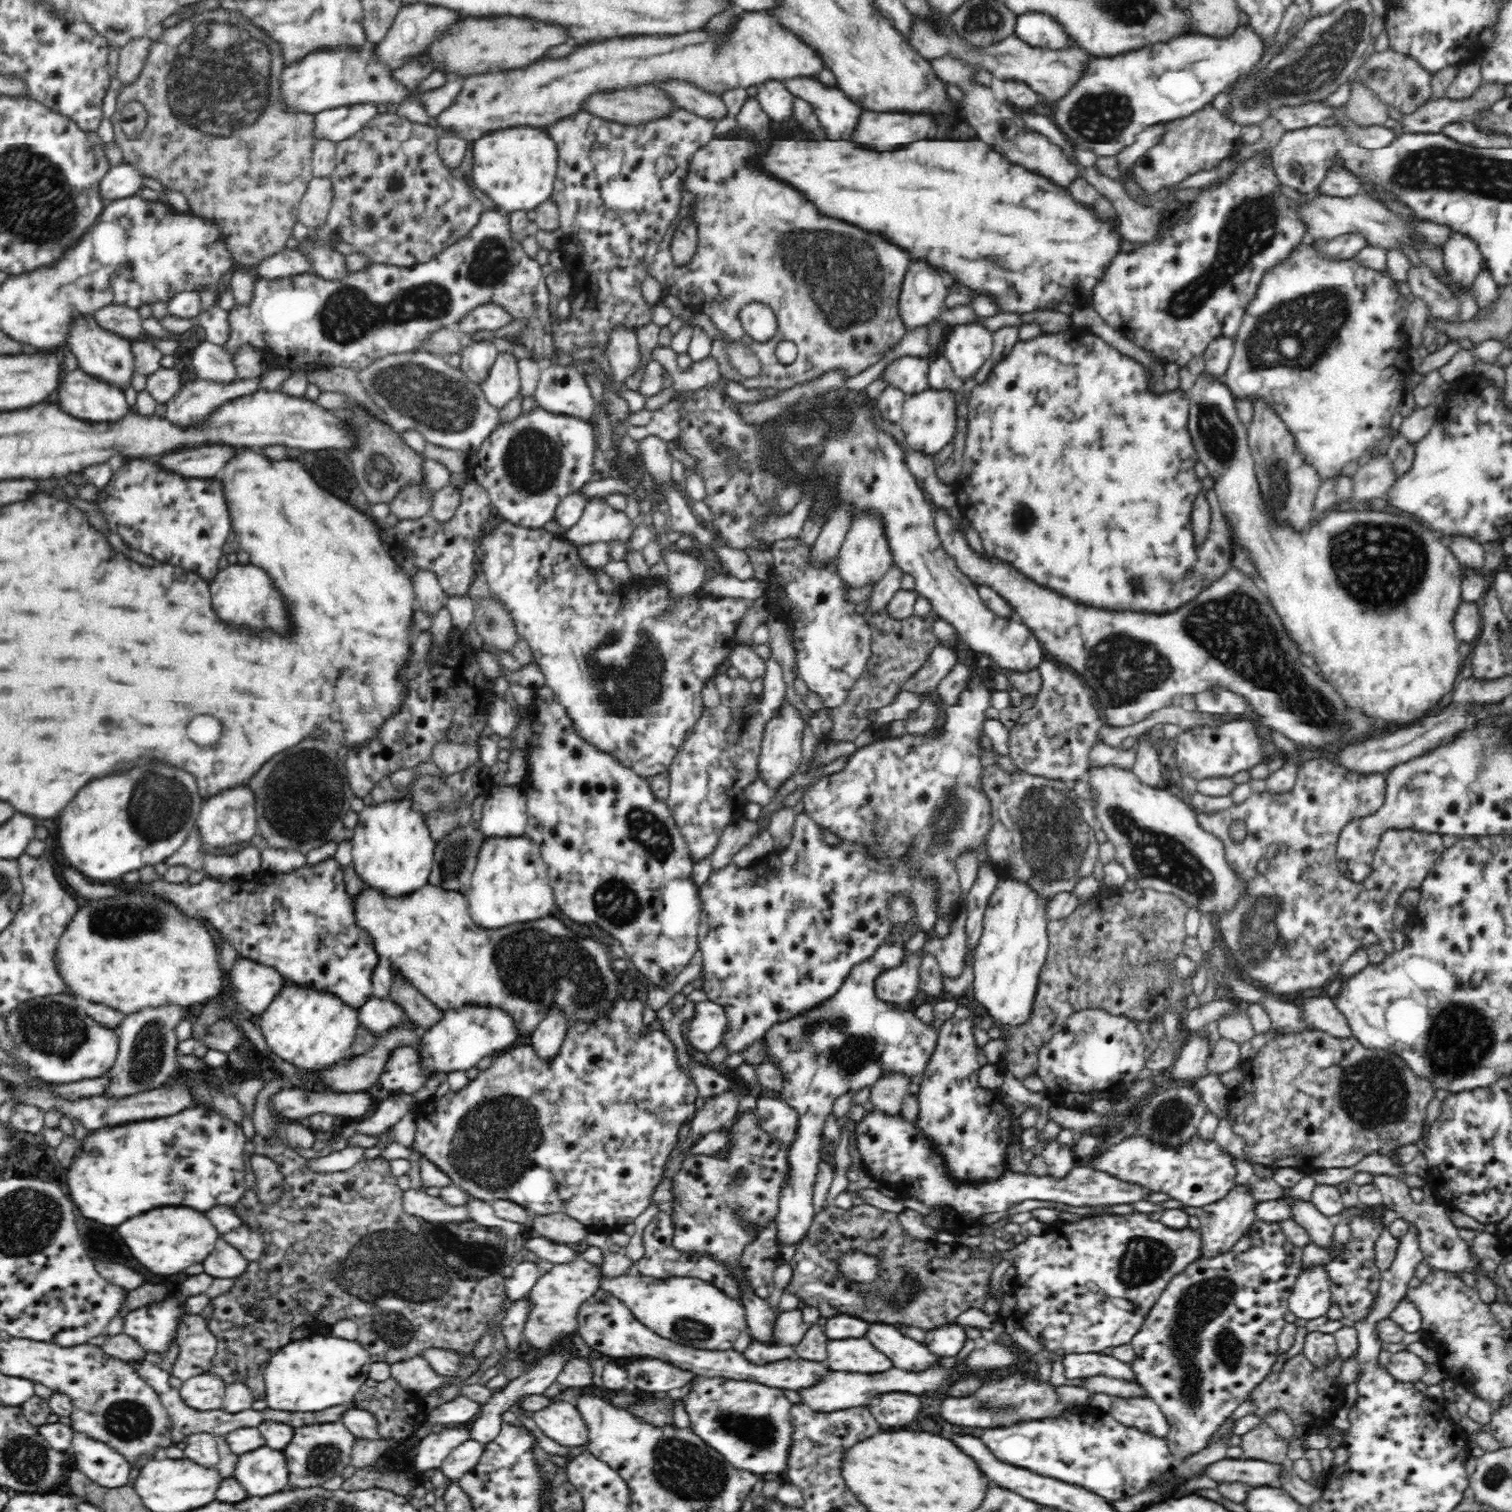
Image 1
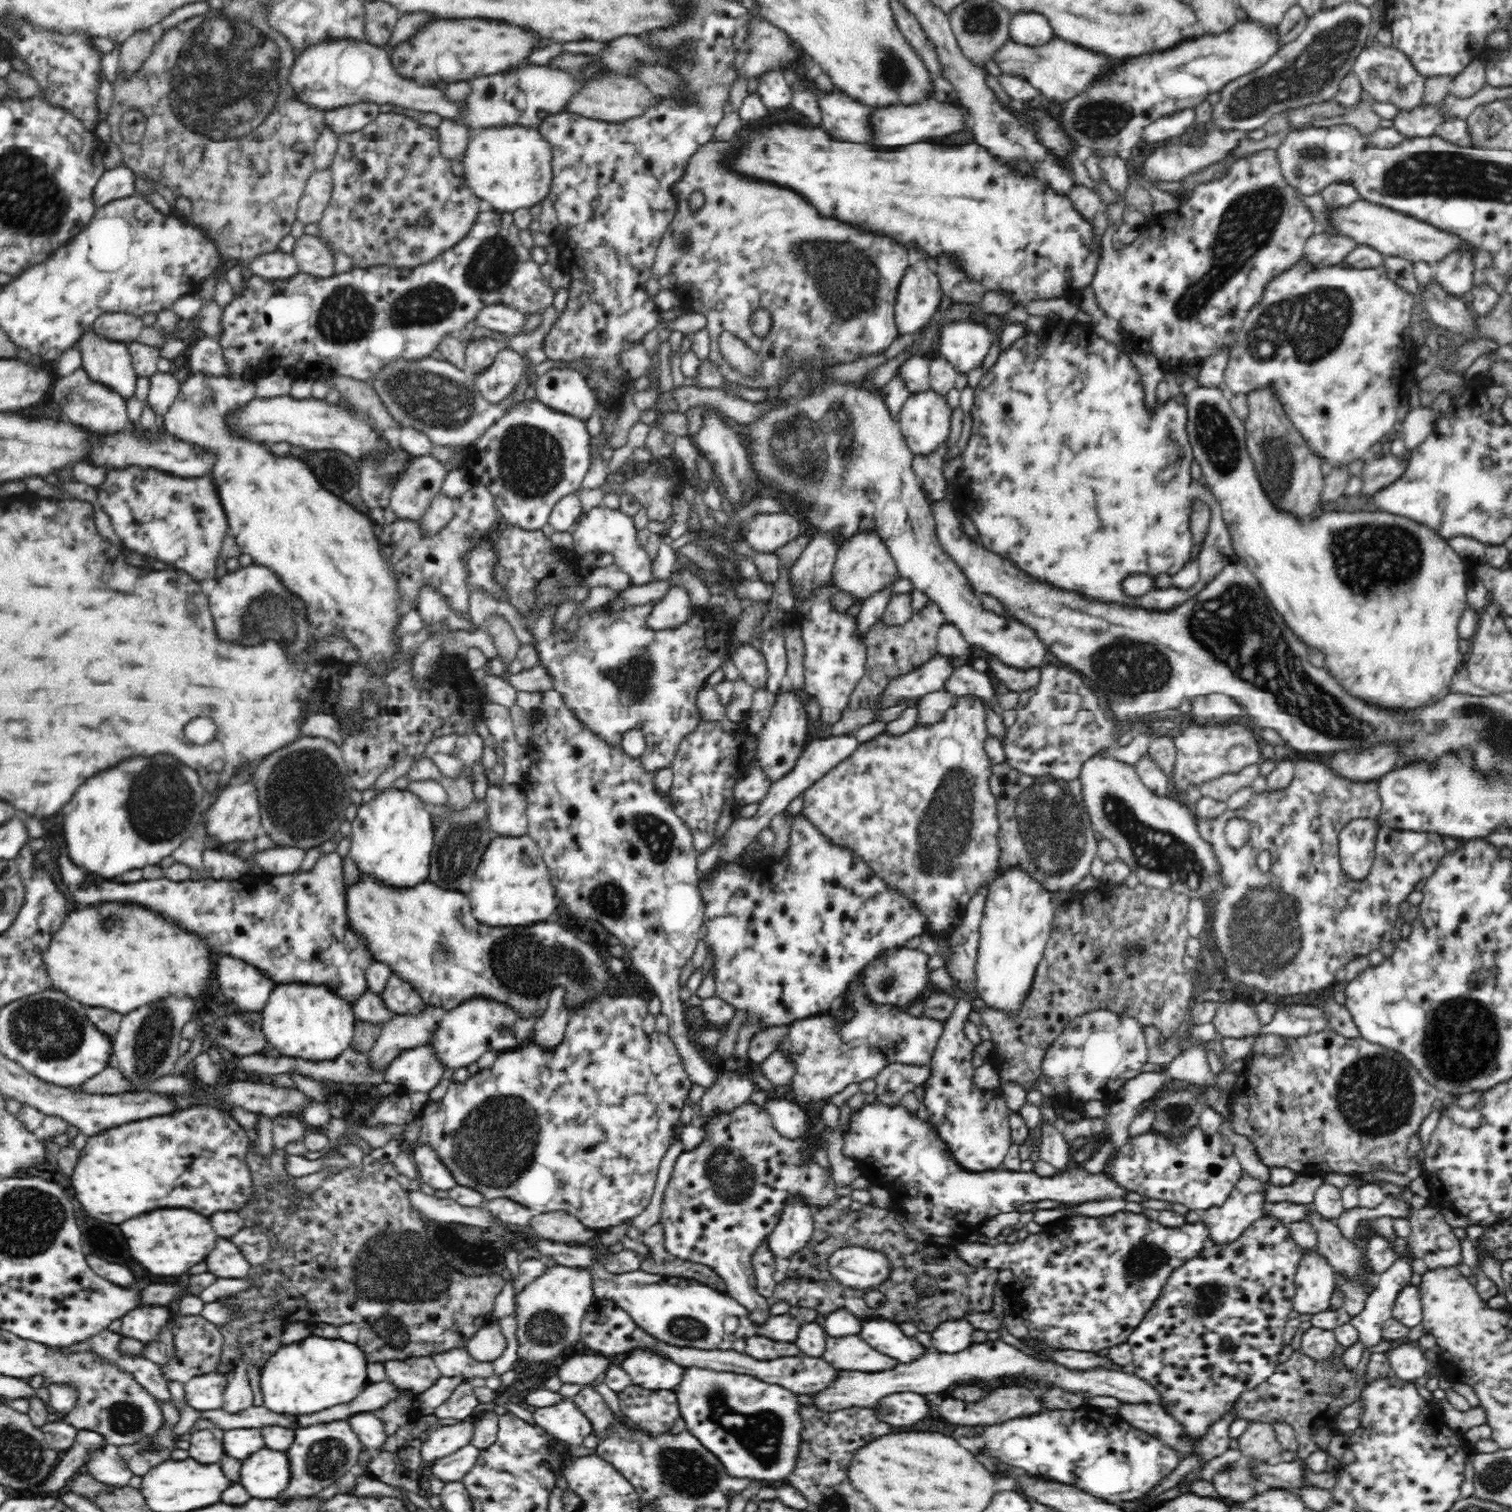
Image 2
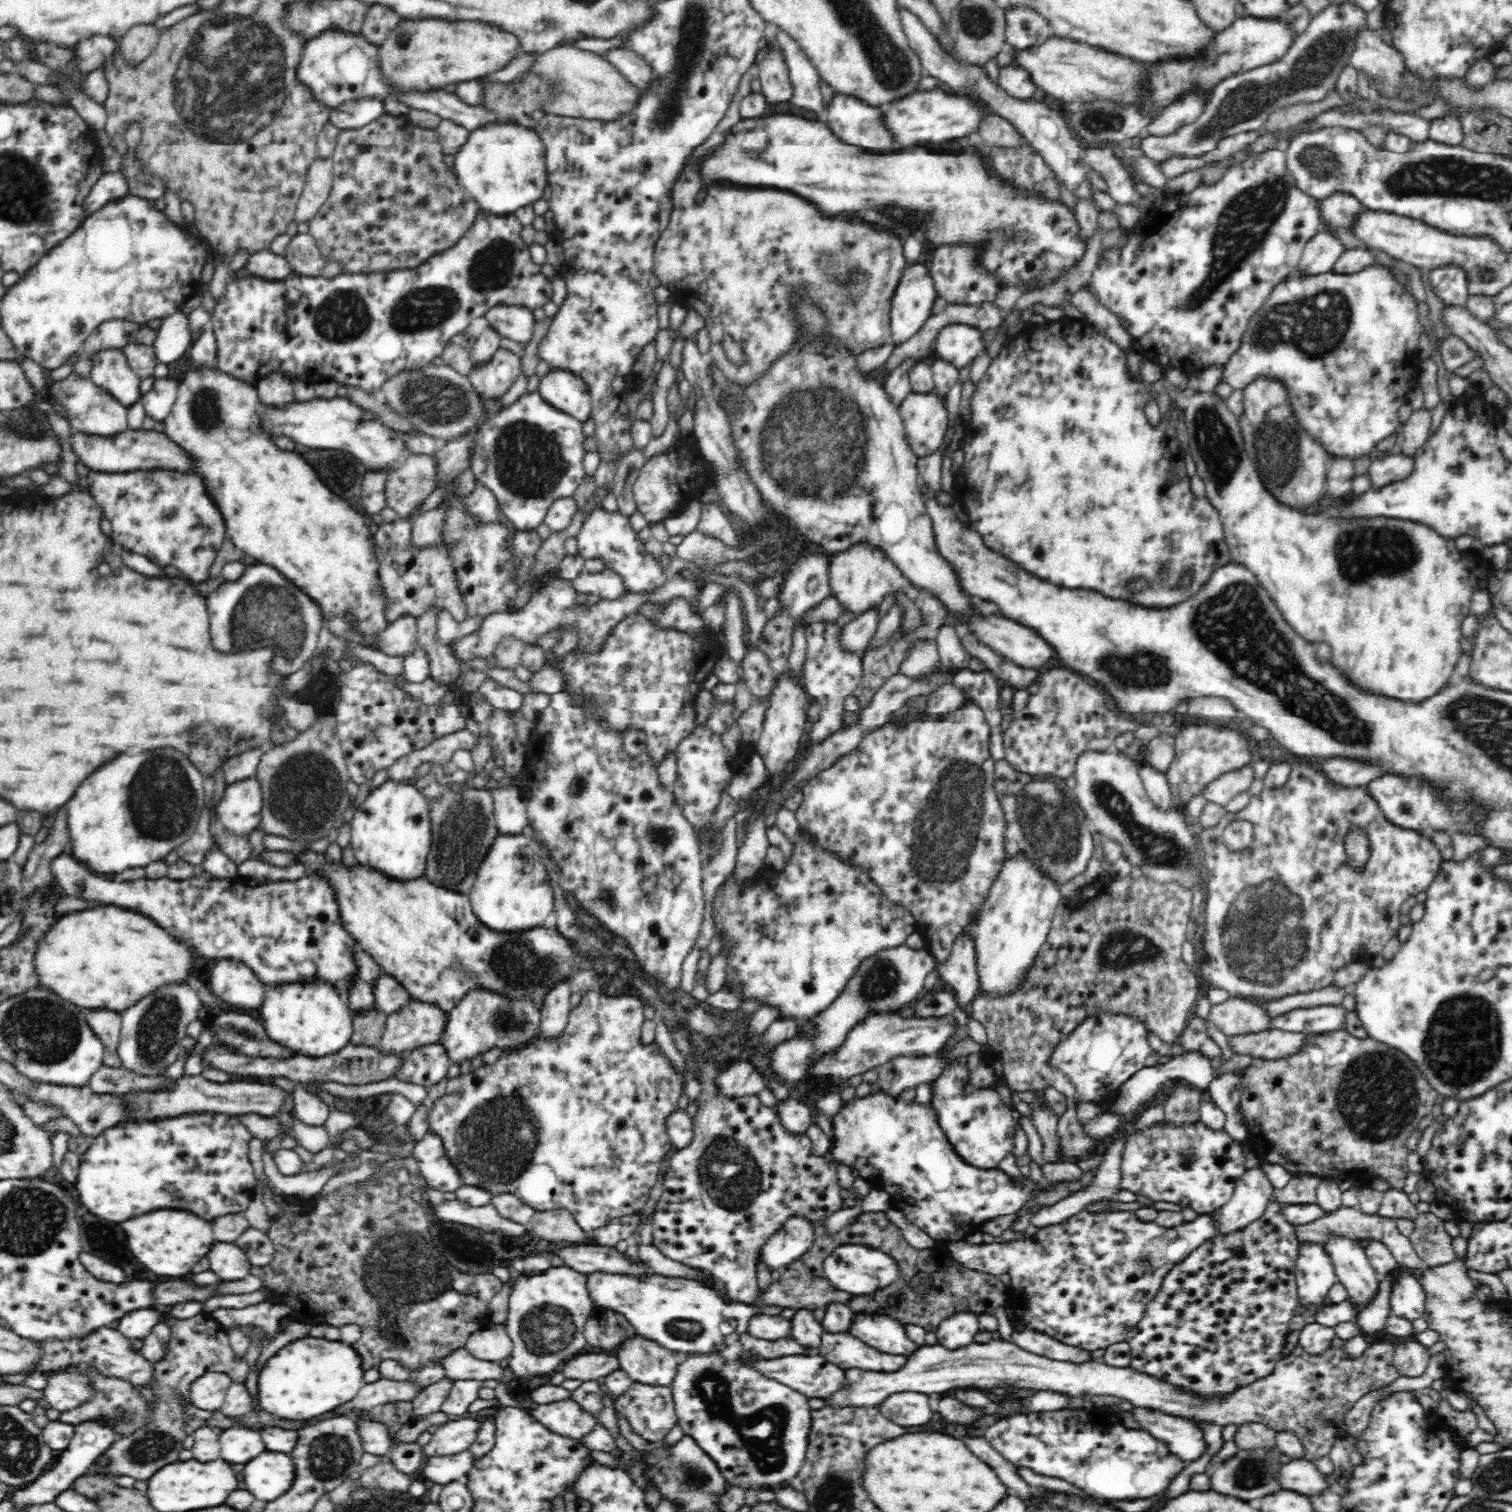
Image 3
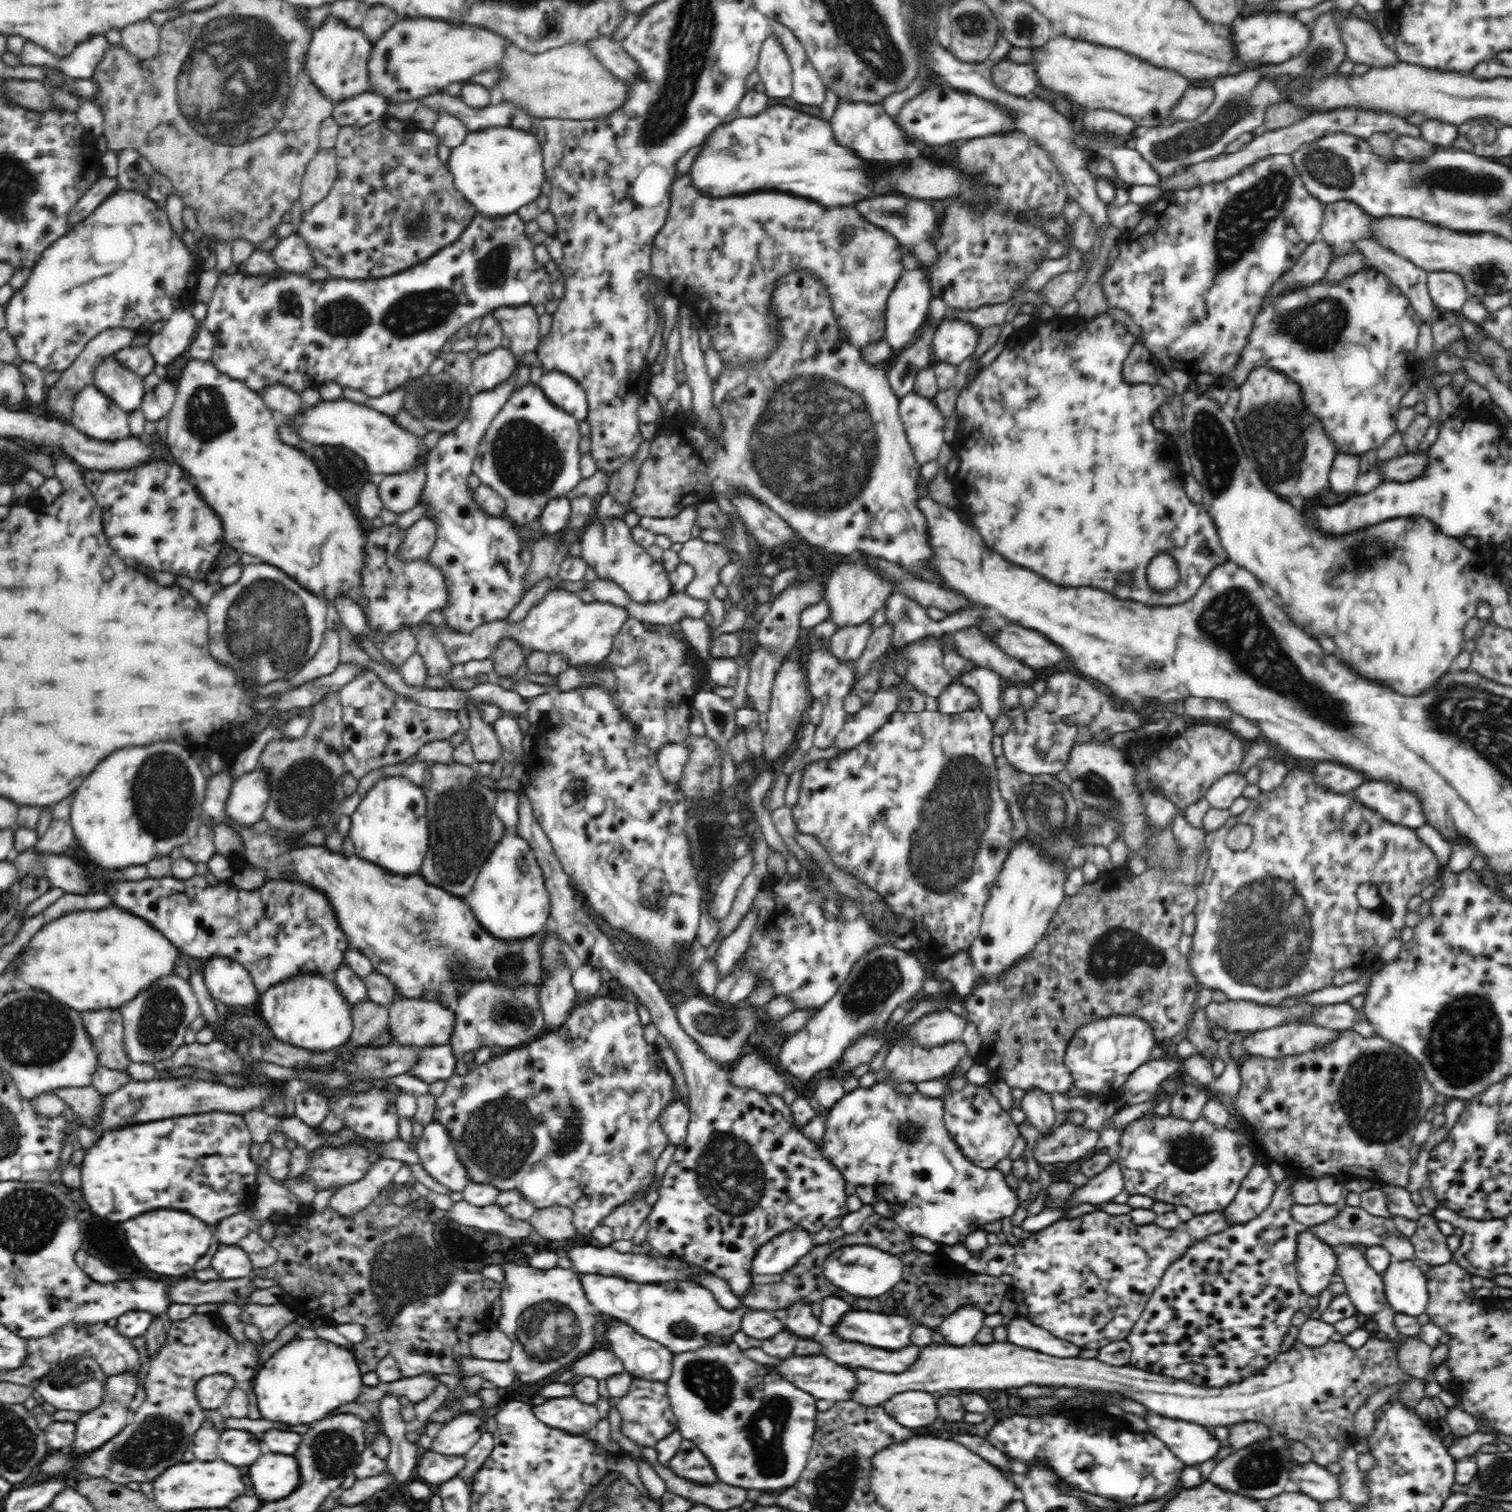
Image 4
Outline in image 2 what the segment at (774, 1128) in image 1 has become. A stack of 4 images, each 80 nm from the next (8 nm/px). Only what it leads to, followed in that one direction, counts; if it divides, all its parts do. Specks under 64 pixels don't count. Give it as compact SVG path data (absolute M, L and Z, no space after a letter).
M772 1100L765 1105L772 1115L772 1121L782 1136L790 1139L803 1137L808 1133L808 1111L795 1100Z

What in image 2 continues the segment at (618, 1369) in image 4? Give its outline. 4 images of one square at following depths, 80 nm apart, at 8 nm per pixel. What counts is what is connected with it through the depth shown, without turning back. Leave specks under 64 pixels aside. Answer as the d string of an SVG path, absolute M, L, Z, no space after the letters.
M591 1352L590 1354L575 1355L570 1357L561 1366L560 1370L556 1370L556 1376L560 1376L562 1383L569 1384L590 1384L600 1376L605 1374L608 1370L616 1364L611 1356L597 1354Z

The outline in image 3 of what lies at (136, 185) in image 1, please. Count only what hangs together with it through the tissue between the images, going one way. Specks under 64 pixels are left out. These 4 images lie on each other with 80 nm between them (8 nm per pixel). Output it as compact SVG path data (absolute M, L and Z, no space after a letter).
M104 173L83 198L81 204L82 212L86 216L92 214L110 199L121 197L126 193L128 193L127 184L124 181L124 177L122 177L122 173Z

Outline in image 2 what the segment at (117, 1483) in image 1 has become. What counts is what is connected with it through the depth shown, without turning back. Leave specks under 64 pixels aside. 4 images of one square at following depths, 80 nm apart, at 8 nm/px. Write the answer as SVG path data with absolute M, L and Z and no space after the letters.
M100 1450L100 1452L90 1454L90 1458L92 1460L86 1466L90 1470L86 1472L92 1472L94 1478L98 1478L100 1482L108 1486L124 1488L130 1484L130 1480L133 1480L132 1472L126 1469L124 1461L118 1456L110 1457L104 1453L104 1450Z

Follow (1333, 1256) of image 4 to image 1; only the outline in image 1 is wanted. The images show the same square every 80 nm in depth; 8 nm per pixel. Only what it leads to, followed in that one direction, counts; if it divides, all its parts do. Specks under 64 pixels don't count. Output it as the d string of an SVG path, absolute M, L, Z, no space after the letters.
M1325 1264L1302 1268L1289 1298L1289 1310L1305 1320L1325 1315L1331 1306L1332 1287Z

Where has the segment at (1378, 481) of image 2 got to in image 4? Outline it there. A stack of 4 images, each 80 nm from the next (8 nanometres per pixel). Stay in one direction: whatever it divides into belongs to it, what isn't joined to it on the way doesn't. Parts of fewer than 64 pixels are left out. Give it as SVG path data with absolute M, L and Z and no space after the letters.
M1426 451L1409 453L1384 461L1380 469L1384 473L1384 480L1412 482L1426 472L1426 468L1430 466L1430 459L1429 452Z

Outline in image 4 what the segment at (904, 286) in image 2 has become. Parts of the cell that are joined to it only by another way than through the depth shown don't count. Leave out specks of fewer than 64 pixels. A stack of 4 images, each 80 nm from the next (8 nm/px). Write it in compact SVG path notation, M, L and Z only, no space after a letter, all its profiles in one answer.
M905 269L887 298L885 317L883 318L885 321L883 338L892 350L903 349L905 344L910 342L918 328L927 322L930 318L928 309L932 298L931 286L922 269Z

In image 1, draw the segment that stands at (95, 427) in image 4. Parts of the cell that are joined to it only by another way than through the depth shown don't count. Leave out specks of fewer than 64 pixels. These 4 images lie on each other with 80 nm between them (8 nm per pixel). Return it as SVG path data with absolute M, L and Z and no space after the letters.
M80 368L73 370L62 378L58 388L54 393L54 398L58 394L58 406L66 412L68 417L90 422L91 424L112 424L127 418L130 408L125 400L124 392L116 389L114 385L108 385L102 380L94 379Z

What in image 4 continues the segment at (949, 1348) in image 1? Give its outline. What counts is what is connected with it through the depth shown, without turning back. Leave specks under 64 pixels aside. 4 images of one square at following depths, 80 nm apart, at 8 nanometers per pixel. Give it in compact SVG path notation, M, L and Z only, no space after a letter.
M970 1303L952 1311L944 1318L937 1330L944 1337L947 1345L971 1345L975 1336L984 1326L986 1315L986 1311L983 1311L974 1303Z

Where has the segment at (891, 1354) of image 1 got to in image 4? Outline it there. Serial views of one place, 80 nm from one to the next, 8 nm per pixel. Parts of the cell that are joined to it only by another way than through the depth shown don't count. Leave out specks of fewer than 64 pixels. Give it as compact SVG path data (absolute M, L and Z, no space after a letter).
M850 1310L832 1328L832 1334L846 1342L860 1342L892 1350L910 1344L910 1334L916 1326L913 1318L898 1314Z

